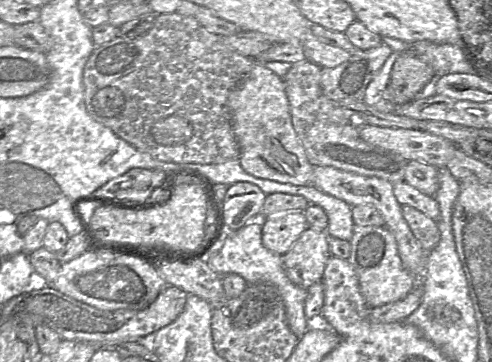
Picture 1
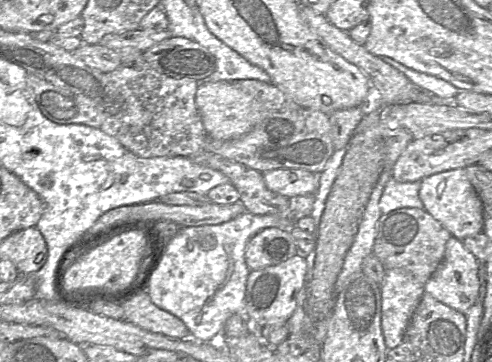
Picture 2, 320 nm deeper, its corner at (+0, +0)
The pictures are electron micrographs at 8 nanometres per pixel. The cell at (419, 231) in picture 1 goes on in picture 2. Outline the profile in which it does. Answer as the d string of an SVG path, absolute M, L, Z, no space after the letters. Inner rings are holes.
M400 208L381 215L373 253L386 270L403 269L425 284L444 259L450 232L426 210Z

